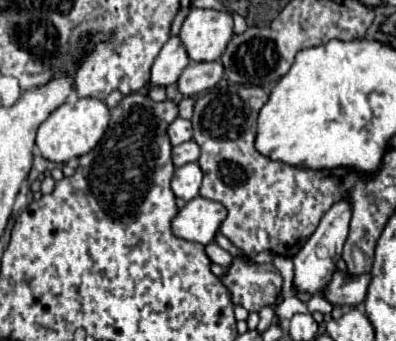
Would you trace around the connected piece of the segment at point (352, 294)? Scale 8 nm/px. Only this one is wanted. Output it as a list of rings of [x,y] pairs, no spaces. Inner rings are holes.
[[[335,270],[335,278],[331,280],[331,286],[327,286],[325,298],[333,306],[351,306],[351,308],[359,306],[365,300],[369,282],[371,282],[369,274],[351,276],[351,274],[341,274],[339,270]]]

